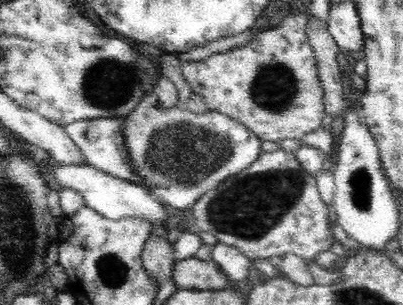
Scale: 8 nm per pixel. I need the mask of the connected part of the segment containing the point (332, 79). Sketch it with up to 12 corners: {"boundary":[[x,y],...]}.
{"boundary":[[310,16],[305,31],[318,63],[325,113],[346,103],[339,46],[327,21]]}

